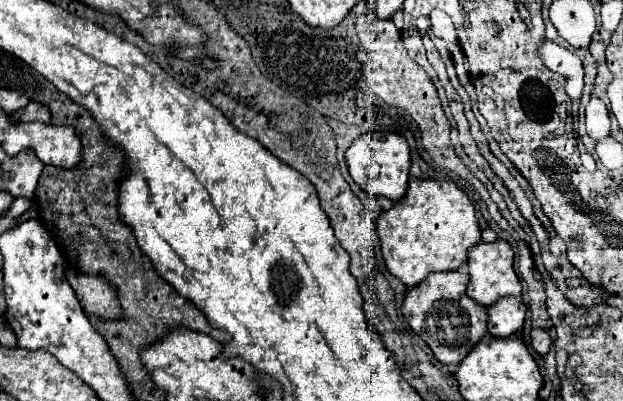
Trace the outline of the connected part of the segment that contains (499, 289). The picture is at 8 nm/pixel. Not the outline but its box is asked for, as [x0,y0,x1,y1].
[466,238,522,306]

